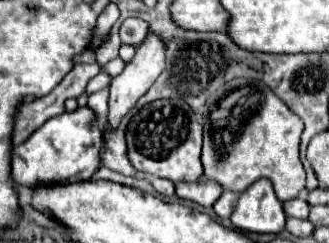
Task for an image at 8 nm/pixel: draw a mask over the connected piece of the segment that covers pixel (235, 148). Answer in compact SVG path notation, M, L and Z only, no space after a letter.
M238 79L238 87L230 89L228 93L220 95L216 101L208 101L204 119L204 145L202 145L202 165L204 175L216 183L220 183L224 189L242 193L246 187L250 187L256 179L266 177L272 181L274 191L280 201L288 201L298 197L298 193L306 185L306 173L298 157L298 145L302 135L302 119L296 117L264 83Z

